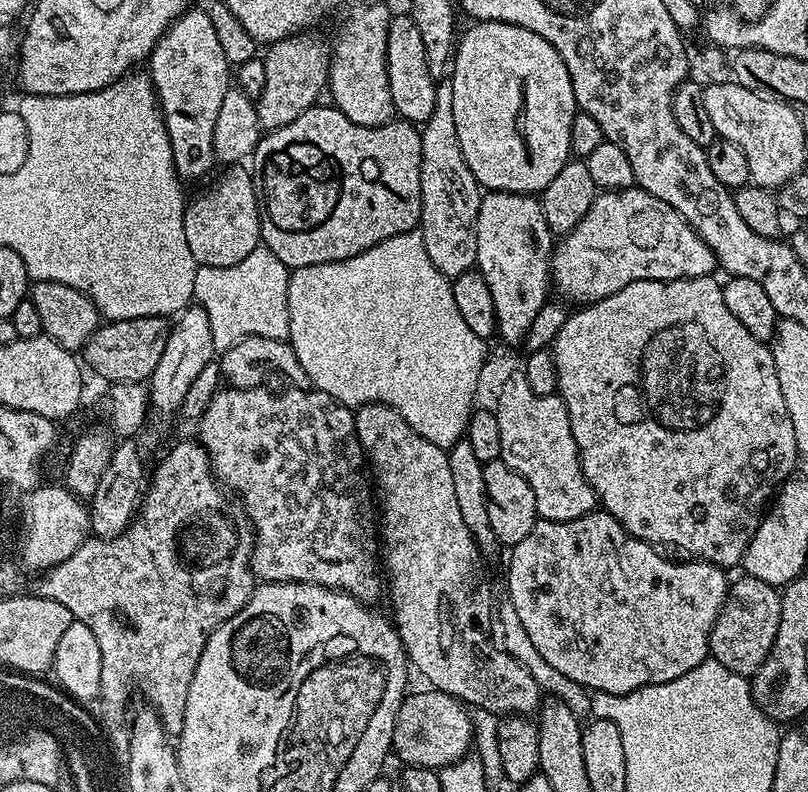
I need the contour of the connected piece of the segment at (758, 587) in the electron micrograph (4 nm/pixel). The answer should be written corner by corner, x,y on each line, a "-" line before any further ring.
747,574
741,577
741,580
731,581
728,597
724,599
710,630
708,651
711,659
722,662
726,670
734,670
734,674
750,678
762,666
778,634
781,593
756,577

